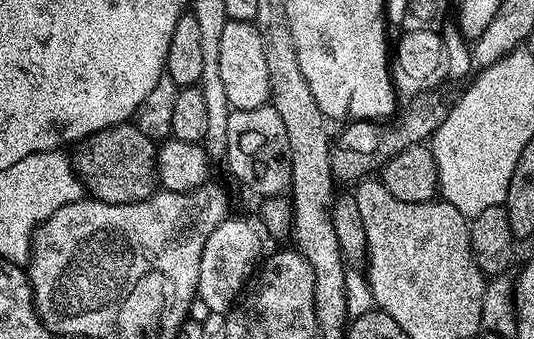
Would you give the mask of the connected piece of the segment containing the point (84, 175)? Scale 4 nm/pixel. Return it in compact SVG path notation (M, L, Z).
M131 122L119 123L116 127L107 127L94 133L88 139L80 140L75 144L73 151L76 152L71 153L70 162L85 192L97 203L113 203L114 205L143 203L154 194L154 188L158 183L156 178L157 150L158 147L154 140L146 137L146 133L142 133Z

